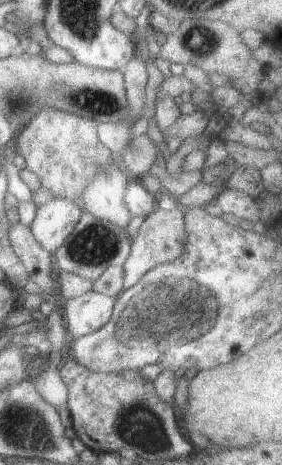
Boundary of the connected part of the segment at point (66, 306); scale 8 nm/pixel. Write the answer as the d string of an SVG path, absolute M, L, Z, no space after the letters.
M87 290L75 296L75 298L67 298L60 301L60 312L65 314L65 322L67 322L68 337L77 338L101 328L112 314L114 306L114 297L99 294L95 290Z

